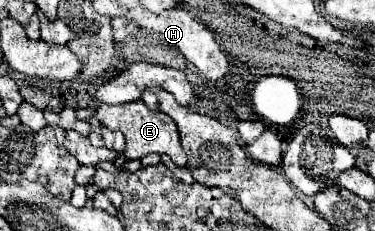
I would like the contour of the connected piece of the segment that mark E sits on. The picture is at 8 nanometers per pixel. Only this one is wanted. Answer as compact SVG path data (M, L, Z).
M135 101L135 103L121 103L121 105L99 105L95 111L95 117L107 127L107 129L119 129L125 135L125 157L127 159L141 159L149 153L165 153L171 157L171 161L177 167L185 167L187 163L187 155L183 151L181 139L179 139L179 131L175 121L161 113L161 111L151 111L143 101Z

